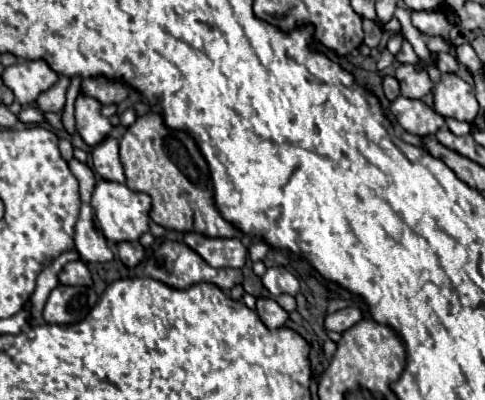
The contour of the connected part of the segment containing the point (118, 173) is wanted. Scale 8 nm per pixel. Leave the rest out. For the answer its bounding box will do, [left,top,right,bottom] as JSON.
[93,137,125,181]

